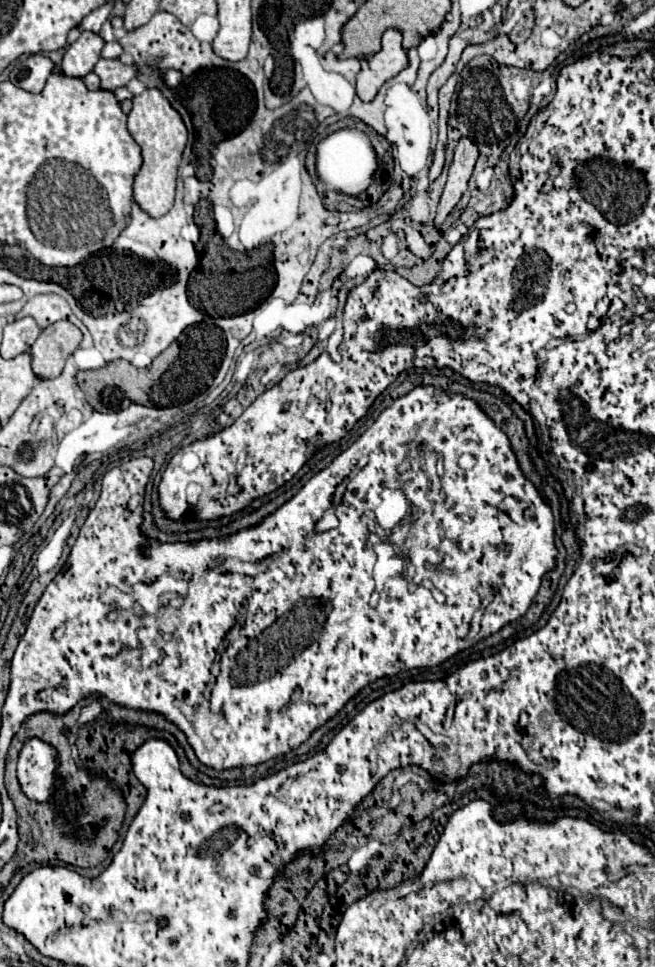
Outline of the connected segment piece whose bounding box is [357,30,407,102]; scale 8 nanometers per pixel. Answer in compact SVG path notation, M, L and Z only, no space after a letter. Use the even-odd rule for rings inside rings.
M385 30L381 38L381 50L363 62L357 74L357 96L369 102L385 80L393 78L407 66L407 52L401 46L401 36L395 30Z

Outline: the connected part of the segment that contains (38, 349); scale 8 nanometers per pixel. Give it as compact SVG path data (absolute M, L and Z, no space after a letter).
M55 322L47 326L35 344L31 346L31 368L39 378L57 378L69 354L79 346L81 330L67 322Z

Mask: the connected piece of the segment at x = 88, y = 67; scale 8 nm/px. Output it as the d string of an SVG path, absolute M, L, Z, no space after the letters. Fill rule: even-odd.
M81 32L79 40L75 40L65 48L65 56L59 64L61 72L71 78L83 78L93 70L93 66L101 58L103 44L105 42L99 38L99 34Z

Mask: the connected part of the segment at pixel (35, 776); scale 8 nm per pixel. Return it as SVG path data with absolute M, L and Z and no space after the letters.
M27 740L23 750L19 752L17 764L17 778L23 792L37 802L49 800L59 782L53 776L53 770L55 750L41 740Z

